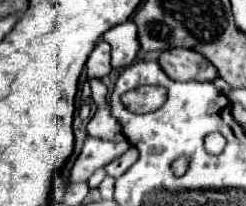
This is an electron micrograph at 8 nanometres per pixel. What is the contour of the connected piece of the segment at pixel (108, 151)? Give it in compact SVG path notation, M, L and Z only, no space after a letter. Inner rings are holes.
M88 136L84 142L84 148L82 148L82 154L78 156L76 164L72 166L70 182L86 182L94 174L94 170L112 162L116 156L126 152L129 147L130 144L127 141L106 142L106 140Z

